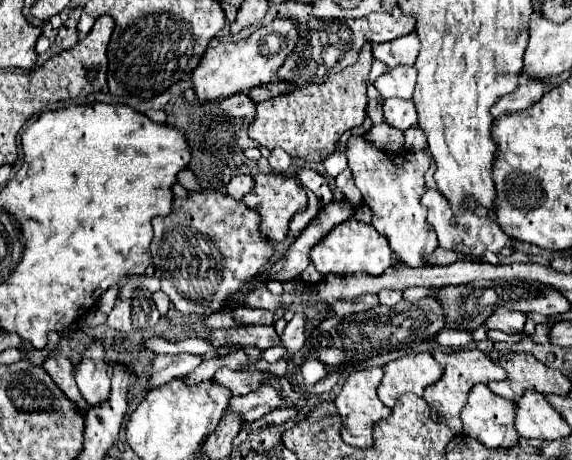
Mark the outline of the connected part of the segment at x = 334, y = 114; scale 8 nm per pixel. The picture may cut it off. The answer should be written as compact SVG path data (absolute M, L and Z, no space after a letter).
M365 43L361 47L357 63L329 75L325 83L305 85L267 103L261 103L257 107L255 121L247 129L247 135L265 149L281 147L293 159L321 163L327 155L335 151L335 143L345 131L363 125L371 63L371 43Z

